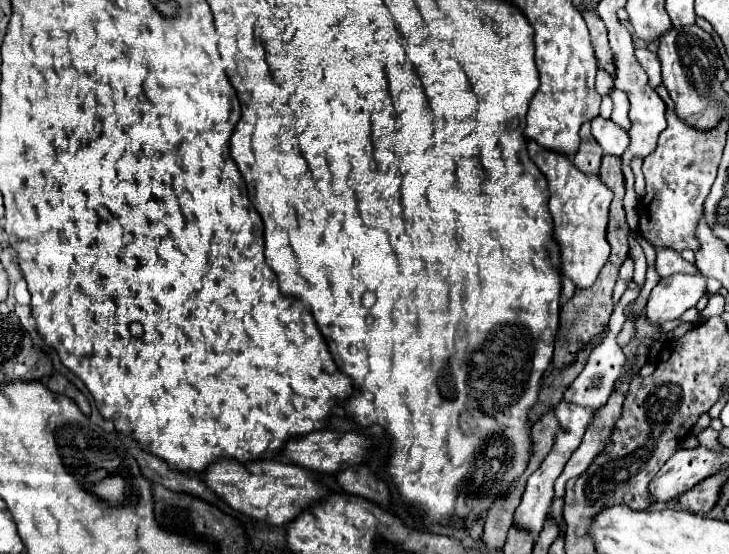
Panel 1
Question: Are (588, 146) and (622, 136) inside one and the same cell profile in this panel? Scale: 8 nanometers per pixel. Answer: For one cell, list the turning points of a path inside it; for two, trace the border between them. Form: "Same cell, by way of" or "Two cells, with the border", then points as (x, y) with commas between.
Two cells, with the border (591, 121), (592, 135), (594, 136), (594, 139), (596, 139), (597, 144), (600, 144), (600, 147), (602, 148), (602, 151), (605, 154)

